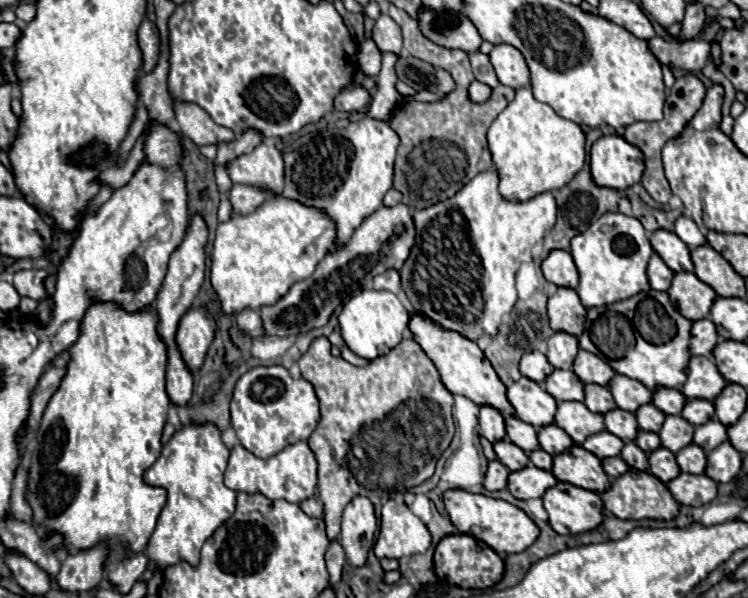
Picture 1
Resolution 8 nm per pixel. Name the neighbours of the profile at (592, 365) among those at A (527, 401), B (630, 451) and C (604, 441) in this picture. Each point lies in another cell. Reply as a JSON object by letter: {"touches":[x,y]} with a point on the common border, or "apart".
{"A":"apart","B":"apart","C":"apart"}

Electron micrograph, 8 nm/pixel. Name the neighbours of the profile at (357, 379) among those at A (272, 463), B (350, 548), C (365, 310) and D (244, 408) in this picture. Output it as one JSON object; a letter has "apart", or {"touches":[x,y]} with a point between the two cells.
{"A":{"touches":[316,466]},"B":{"touches":[346,505]},"C":{"touches":[391,349]},"D":{"touches":[319,404]}}

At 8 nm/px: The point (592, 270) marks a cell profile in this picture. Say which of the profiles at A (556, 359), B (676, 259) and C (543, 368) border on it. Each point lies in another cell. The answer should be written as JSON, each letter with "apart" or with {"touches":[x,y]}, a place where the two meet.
{"A":"apart","B":{"touches":[650,243]},"C":"apart"}

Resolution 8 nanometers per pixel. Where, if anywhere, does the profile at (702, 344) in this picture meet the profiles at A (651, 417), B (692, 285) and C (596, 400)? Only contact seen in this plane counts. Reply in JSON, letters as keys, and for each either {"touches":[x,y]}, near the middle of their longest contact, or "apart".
{"A":"apart","B":{"touches":[700,319]},"C":"apart"}

